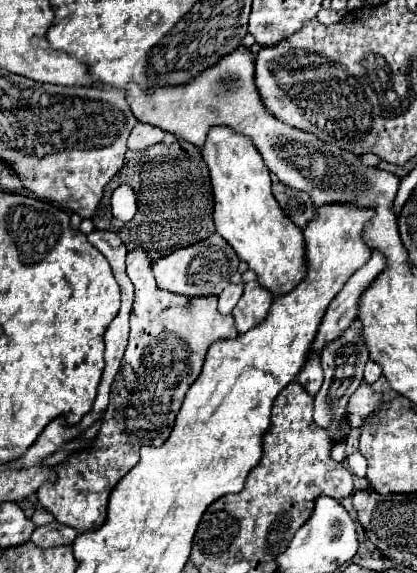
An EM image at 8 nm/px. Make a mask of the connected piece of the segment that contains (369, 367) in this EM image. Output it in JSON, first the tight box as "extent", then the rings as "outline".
{"extent":[365,360,381,384],"outline":[[[369,360],[369,362],[365,364],[365,382],[373,384],[379,376],[381,376],[381,366],[379,366],[375,360]]]}

